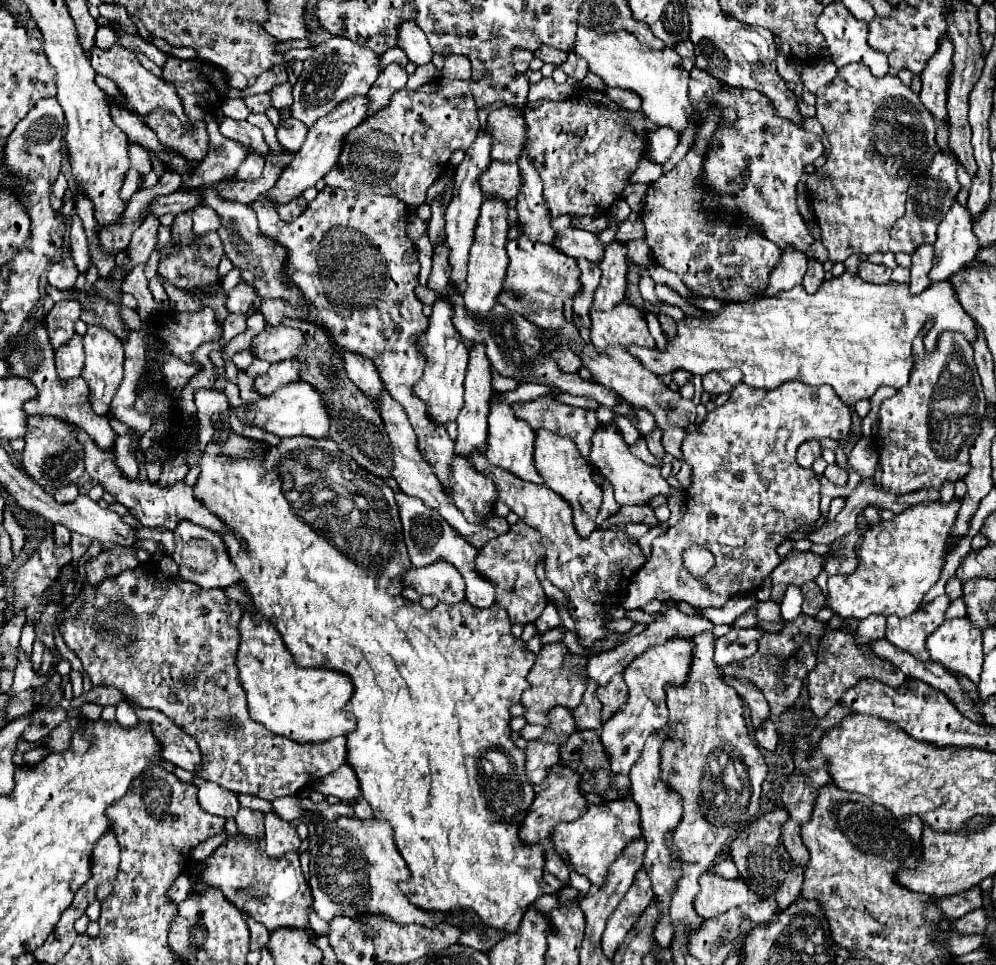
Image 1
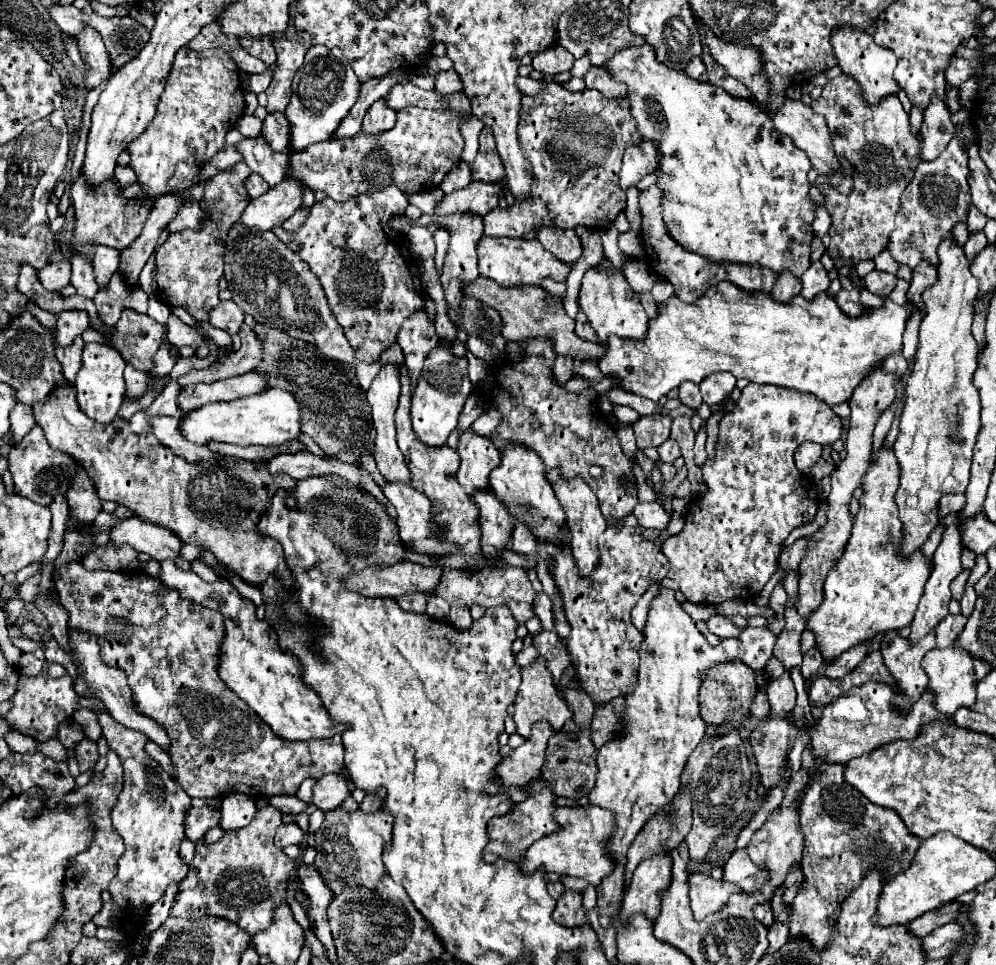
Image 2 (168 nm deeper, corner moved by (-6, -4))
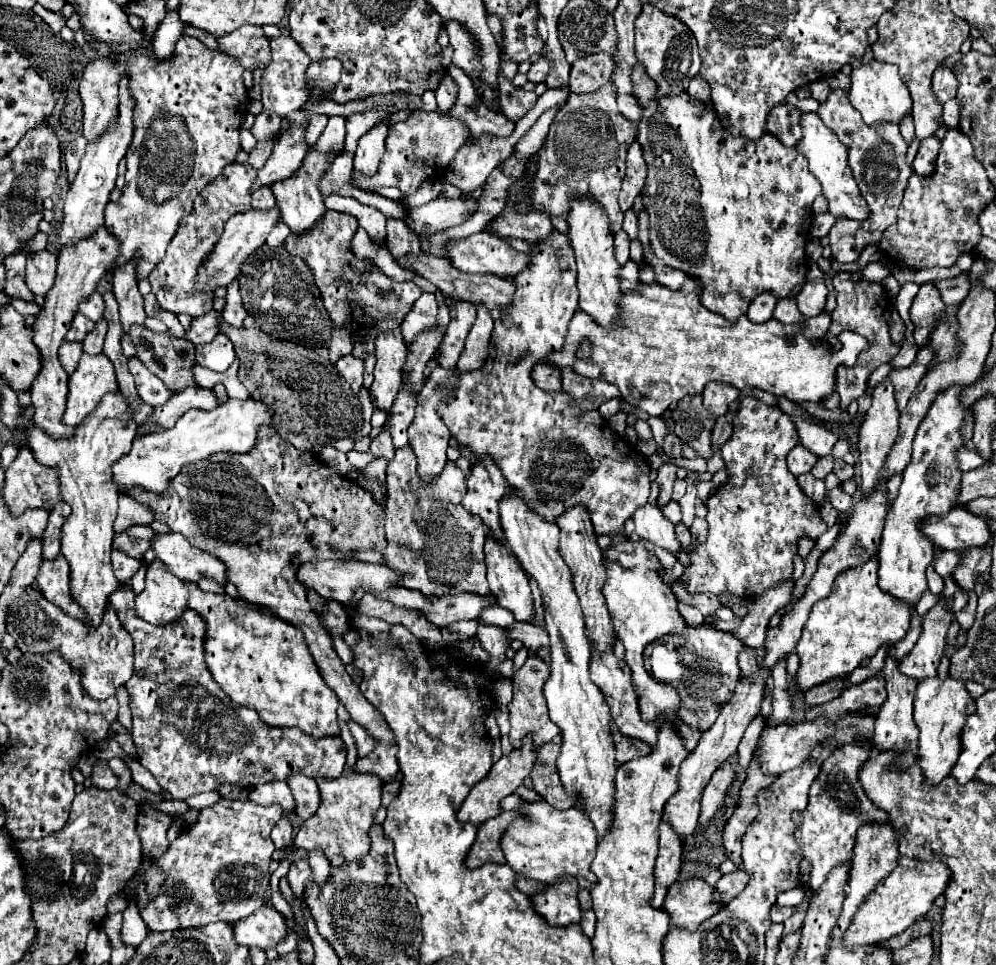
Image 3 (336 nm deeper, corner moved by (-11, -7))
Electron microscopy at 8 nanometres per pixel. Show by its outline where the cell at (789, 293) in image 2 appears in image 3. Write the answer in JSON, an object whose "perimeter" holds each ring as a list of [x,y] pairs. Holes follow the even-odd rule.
{"perimeter":[[[783,297],[783,299],[779,299],[773,317],[779,319],[781,323],[797,323],[799,319],[803,319],[803,315],[799,313],[795,297]]]}

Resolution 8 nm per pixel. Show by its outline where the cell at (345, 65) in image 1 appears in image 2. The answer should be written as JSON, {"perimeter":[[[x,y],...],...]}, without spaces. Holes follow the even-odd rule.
{"perimeter":[[[310,46],[302,68],[298,68],[294,74],[292,98],[284,110],[284,116],[290,124],[290,152],[302,152],[302,148],[308,148],[310,144],[330,140],[340,120],[354,106],[358,92],[360,82],[338,48]]]}

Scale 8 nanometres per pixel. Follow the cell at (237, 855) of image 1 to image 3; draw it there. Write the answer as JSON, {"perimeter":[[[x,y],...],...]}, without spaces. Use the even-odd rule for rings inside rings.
{"perimeter":[[[221,799],[201,809],[199,821],[185,827],[167,849],[167,855],[159,859],[159,867],[167,871],[167,883],[141,911],[147,927],[151,931],[175,931],[215,921],[233,925],[261,909],[265,901],[255,895],[255,887],[269,885],[269,865],[275,851],[269,833],[281,817],[283,809],[279,805],[261,807],[253,801]]]}

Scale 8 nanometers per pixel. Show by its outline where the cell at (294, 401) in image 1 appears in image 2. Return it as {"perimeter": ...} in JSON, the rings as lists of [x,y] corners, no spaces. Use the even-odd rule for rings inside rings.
{"perimeter":[[[266,390],[242,400],[206,404],[192,410],[178,426],[180,434],[198,446],[208,442],[228,442],[238,446],[280,446],[300,436],[300,408],[286,390]]]}

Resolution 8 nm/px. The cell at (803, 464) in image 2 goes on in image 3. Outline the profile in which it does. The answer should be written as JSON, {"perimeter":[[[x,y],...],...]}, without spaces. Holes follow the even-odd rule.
{"perimeter":[[[797,445],[795,451],[791,451],[789,455],[789,467],[791,467],[791,473],[793,475],[803,475],[803,473],[809,473],[813,469],[813,465],[817,463],[817,455],[811,453],[809,449],[805,449],[803,445]]]}

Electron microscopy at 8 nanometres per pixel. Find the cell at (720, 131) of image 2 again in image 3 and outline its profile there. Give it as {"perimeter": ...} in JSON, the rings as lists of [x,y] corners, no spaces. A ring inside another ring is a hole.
{"perimeter":[[[637,63],[633,67],[631,81],[633,81],[633,95],[641,107],[641,121],[637,123],[637,129],[639,129],[637,141],[641,143],[645,163],[649,165],[643,203],[651,215],[651,235],[649,237],[651,237],[651,245],[653,245],[655,255],[659,255],[659,259],[663,259],[663,263],[667,263],[669,267],[683,269],[689,275],[695,275],[697,279],[701,279],[703,281],[701,303],[705,307],[709,307],[711,311],[721,313],[729,321],[735,321],[741,315],[745,315],[747,303],[751,303],[751,299],[755,299],[763,291],[771,291],[775,297],[787,297],[797,285],[801,285],[805,281],[805,275],[807,275],[805,243],[809,239],[811,223],[813,223],[813,201],[817,195],[821,195],[821,185],[811,175],[807,159],[803,159],[803,155],[799,155],[795,147],[785,147],[779,139],[775,139],[775,135],[769,135],[769,133],[762,135],[761,139],[747,139],[743,135],[735,137],[733,133],[729,133],[721,125],[721,119],[717,117],[717,113],[711,105],[699,103],[687,91],[679,93],[679,95],[669,95],[669,97],[657,95],[657,83],[647,75],[647,71],[641,63]]]}

